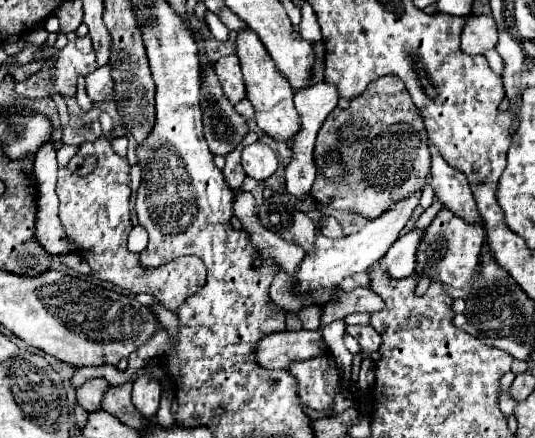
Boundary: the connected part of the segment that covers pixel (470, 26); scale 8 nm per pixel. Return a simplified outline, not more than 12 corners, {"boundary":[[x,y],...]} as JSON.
{"boundary":[[469,16],[461,32],[467,54],[485,54],[497,44],[491,16]]}

